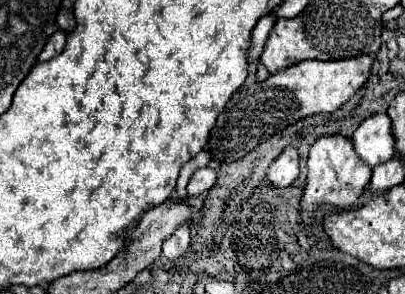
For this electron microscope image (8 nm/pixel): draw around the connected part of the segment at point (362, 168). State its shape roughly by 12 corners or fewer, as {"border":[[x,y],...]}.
{"border":[[352,140],[310,146],[304,216],[320,204],[350,208],[370,182]]}

